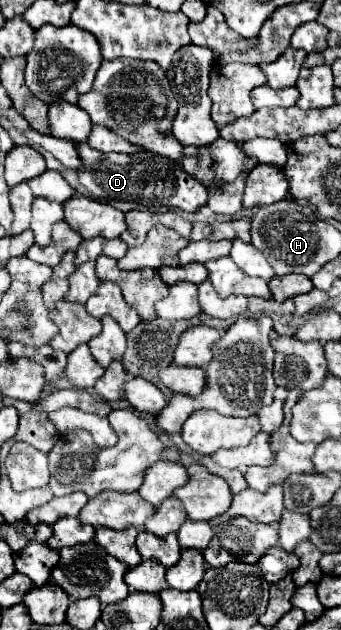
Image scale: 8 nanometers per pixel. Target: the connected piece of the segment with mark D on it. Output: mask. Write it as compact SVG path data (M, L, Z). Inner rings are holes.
M78 142L76 150L82 160L82 168L78 170L80 184L94 200L110 204L122 212L148 206L174 206L184 212L196 212L208 200L208 190L196 184L196 180L192 180L192 176L188 176L178 162L168 160L166 156L158 156L146 150L134 154L98 152L84 142Z

